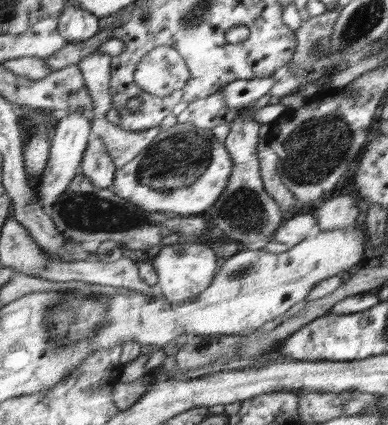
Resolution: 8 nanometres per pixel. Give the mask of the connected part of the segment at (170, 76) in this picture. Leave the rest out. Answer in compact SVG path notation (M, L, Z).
M160 45L139 60L133 80L143 90L157 95L167 95L182 89L191 78L187 64L173 46Z

